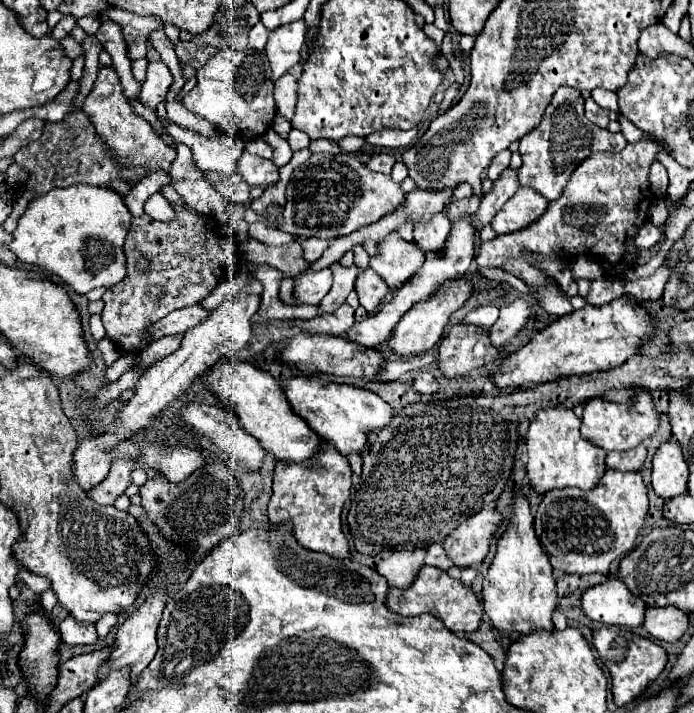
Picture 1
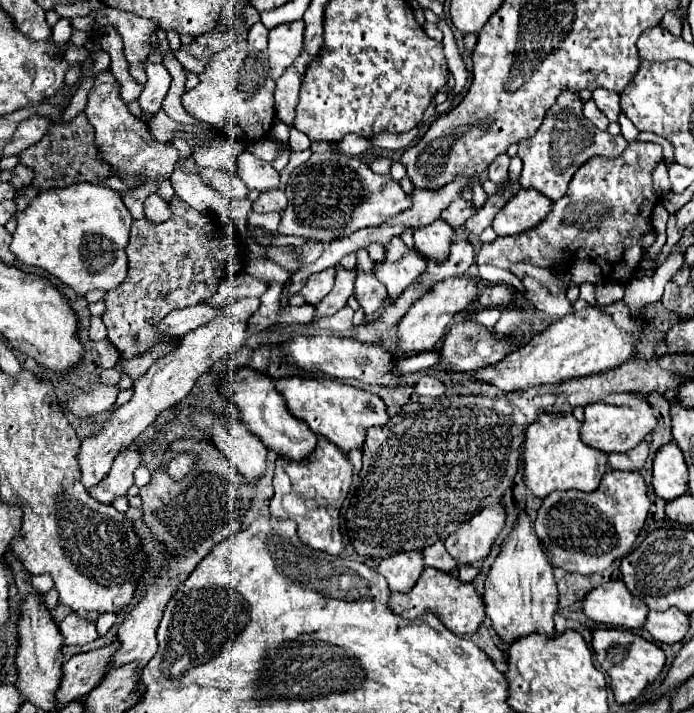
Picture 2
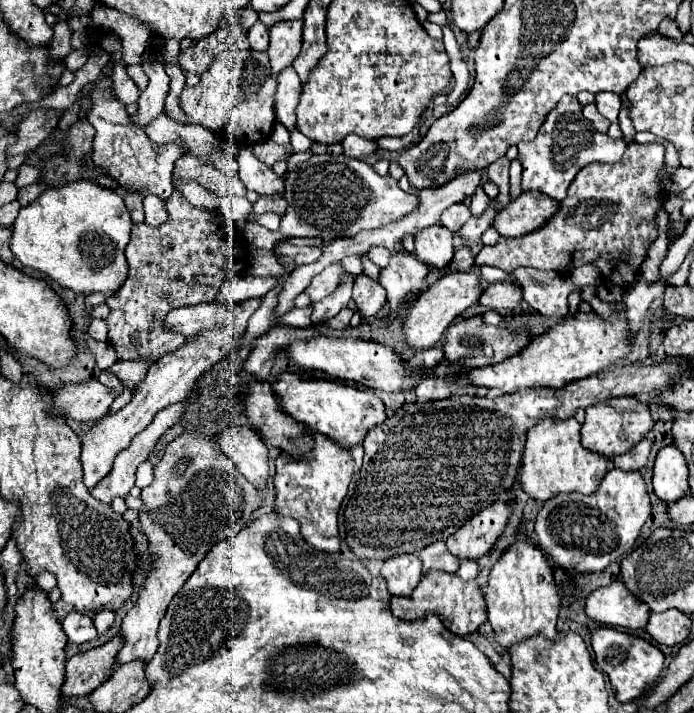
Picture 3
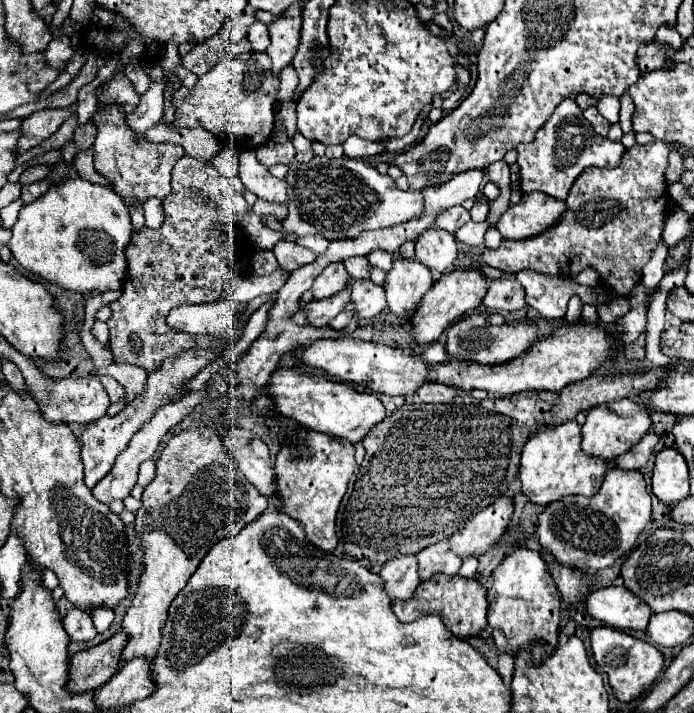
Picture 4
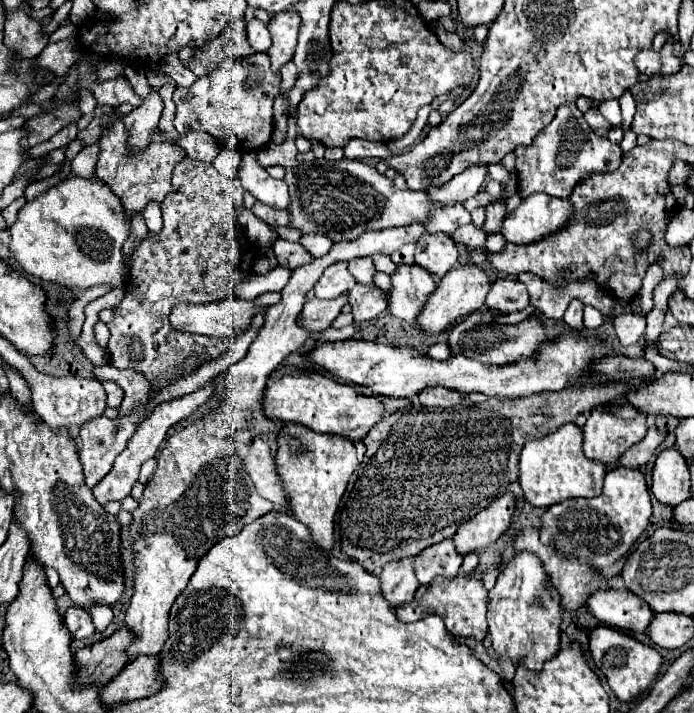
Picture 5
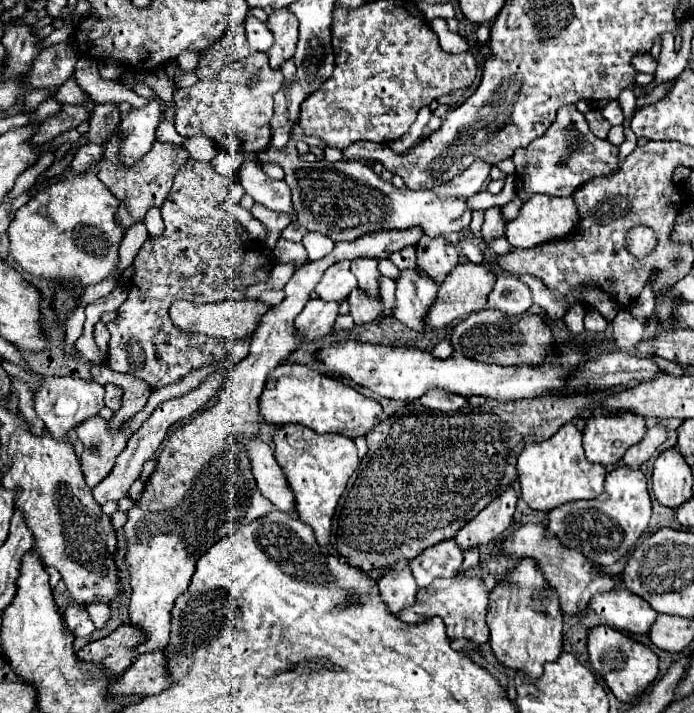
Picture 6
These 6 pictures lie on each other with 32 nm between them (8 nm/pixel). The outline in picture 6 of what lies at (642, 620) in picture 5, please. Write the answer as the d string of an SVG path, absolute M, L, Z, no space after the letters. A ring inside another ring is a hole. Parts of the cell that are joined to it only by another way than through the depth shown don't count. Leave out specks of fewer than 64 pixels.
M626 588L596 594L590 602L590 610L594 610L598 618L606 620L608 626L632 634L646 634L658 616L648 602Z

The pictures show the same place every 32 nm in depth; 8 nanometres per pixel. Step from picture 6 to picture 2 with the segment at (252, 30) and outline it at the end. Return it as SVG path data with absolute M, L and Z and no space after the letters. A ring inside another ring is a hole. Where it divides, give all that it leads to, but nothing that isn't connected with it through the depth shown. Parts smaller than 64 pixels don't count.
M256 22L248 32L248 44L254 50L266 50L268 44L268 28L262 22Z

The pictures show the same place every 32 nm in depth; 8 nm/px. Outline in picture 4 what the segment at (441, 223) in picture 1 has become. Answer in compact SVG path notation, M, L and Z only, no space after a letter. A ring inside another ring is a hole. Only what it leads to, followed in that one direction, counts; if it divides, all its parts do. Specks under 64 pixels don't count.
M424 230L420 238L416 238L416 254L414 258L428 266L432 274L440 276L454 268L454 260L458 254L458 246L454 240L454 234L448 234L446 230Z

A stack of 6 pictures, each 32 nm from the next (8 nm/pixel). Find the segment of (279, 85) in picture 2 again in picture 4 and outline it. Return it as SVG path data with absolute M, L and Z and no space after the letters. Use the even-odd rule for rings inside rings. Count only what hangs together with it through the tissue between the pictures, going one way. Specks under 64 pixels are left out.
M286 66L280 72L280 88L278 88L278 116L288 130L288 142L269 143L255 148L256 157L268 168L278 164L290 166L286 184L288 184L288 218L282 222L284 234L296 236L324 236L326 240L344 240L356 238L362 230L376 230L392 224L400 224L422 212L422 194L416 190L400 190L396 182L386 174L378 174L374 166L352 160L352 158L328 158L314 156L310 162L298 164L295 161L296 149L292 144L292 136L298 131L296 115L296 86L298 76L294 66Z

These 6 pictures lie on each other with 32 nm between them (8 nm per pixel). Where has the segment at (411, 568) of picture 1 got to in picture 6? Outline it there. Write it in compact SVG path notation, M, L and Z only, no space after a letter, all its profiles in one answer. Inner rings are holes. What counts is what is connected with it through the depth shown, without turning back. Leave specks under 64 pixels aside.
M396 564L388 566L388 570L382 572L380 580L380 596L388 604L388 610L392 614L398 614L402 608L410 606L416 600L416 580L412 578L412 570L408 564Z

